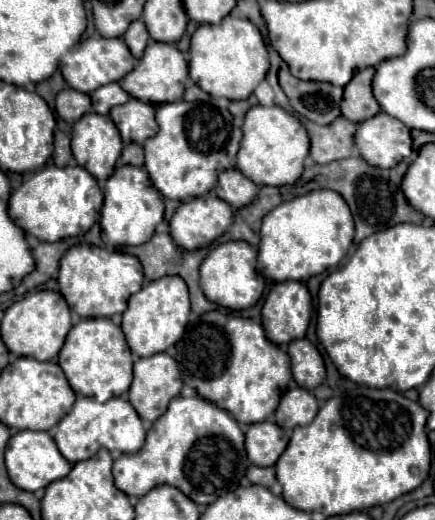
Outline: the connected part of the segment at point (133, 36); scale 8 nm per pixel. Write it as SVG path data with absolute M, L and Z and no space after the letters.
M142 19L134 21L132 27L128 27L128 31L124 33L124 41L128 43L128 49L132 51L132 55L136 59L140 59L140 55L144 53L144 47L148 45L148 39L150 39L150 35L148 35L146 25L144 25Z

